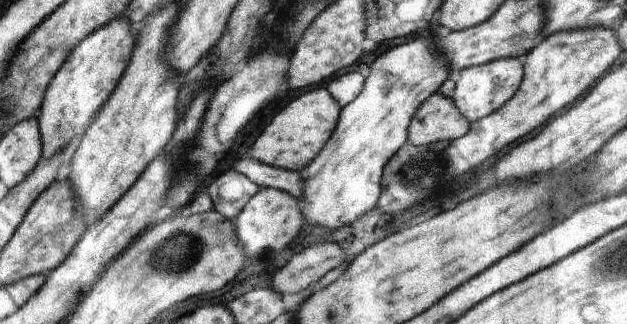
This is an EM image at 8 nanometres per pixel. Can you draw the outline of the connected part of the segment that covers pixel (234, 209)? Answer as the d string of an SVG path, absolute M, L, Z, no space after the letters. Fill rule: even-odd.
M230 169L206 184L204 191L212 199L213 209L233 221L259 189L247 175Z

